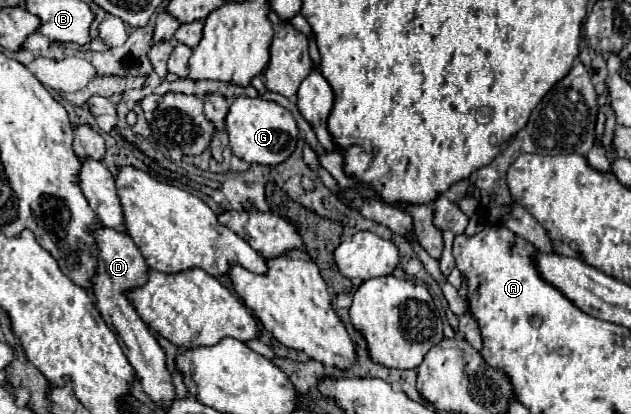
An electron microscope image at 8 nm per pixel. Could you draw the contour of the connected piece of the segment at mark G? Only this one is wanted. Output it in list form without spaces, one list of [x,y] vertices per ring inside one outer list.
[[[238,96],[230,106],[226,126],[228,126],[232,152],[246,162],[256,162],[262,166],[276,166],[288,160],[296,150],[296,144],[300,138],[300,130],[292,112],[260,96],[258,98]]]

